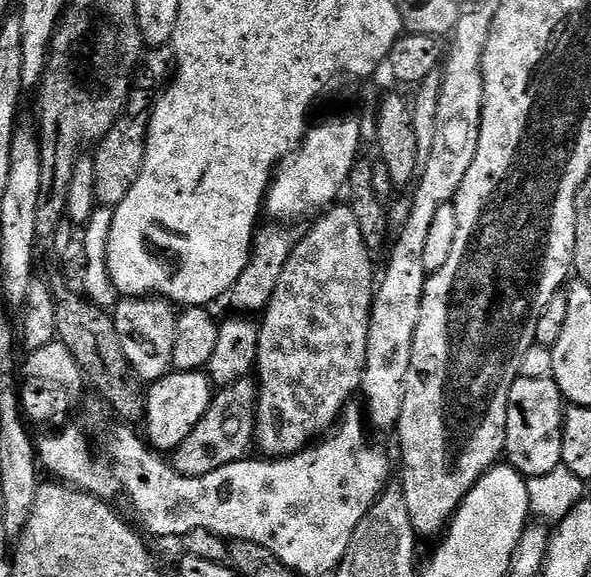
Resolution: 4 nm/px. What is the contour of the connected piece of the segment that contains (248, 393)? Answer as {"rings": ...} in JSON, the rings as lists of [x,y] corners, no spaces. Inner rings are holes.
{"rings":[[[242,377],[237,383],[218,390],[212,396],[209,411],[189,431],[189,439],[173,450],[173,468],[182,477],[200,477],[209,475],[209,471],[217,471],[217,467],[225,467],[234,461],[242,461],[248,456],[247,448],[251,440],[257,437],[255,431],[255,403],[257,385],[251,377]]]}

